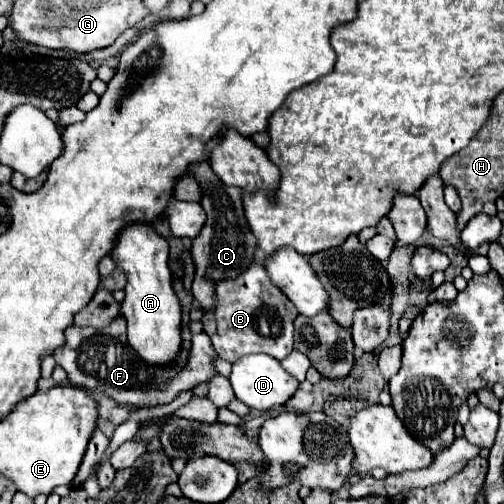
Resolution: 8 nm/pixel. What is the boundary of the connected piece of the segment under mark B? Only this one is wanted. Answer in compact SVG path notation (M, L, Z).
M256 259L248 265L248 271L236 279L222 279L214 287L216 307L212 309L216 319L216 333L212 335L214 351L234 363L242 355L266 353L282 361L294 351L294 317L298 315L294 303L268 279L264 265Z

